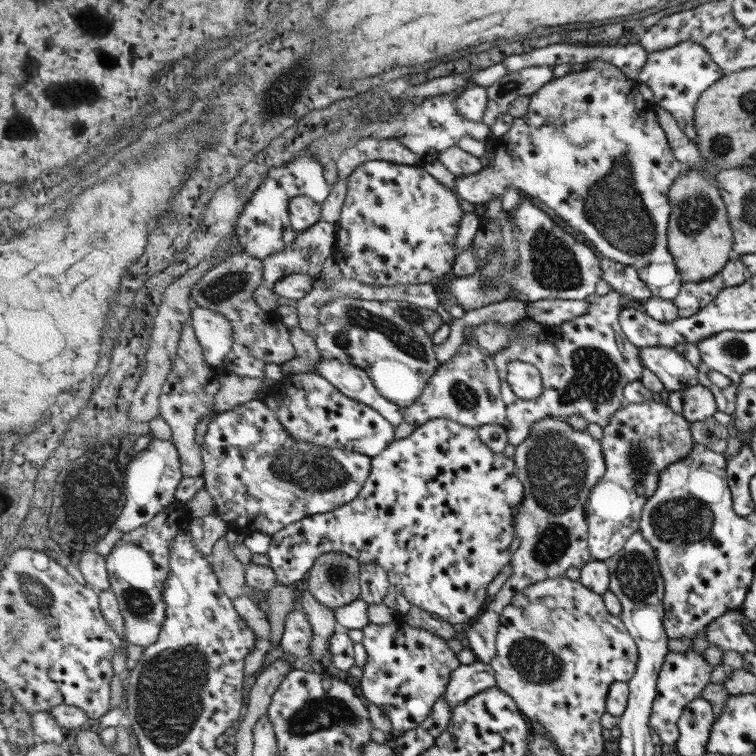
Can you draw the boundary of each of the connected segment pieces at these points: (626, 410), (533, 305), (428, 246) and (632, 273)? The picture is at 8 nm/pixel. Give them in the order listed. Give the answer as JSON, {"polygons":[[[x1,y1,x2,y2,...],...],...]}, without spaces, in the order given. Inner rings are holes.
{"polygons":[[[664,401,624,404,619,411,615,412,612,421,605,427,604,436,601,439,607,470,599,484,592,490,588,505,588,541,594,559,606,561,619,554,629,538,640,530,645,506,660,485,661,471,685,458,697,445,693,439,691,427,692,423,685,419,684,415,675,413,668,402]],[[544,298,527,304,528,317,544,325,562,325,589,310,588,300]],[[377,159,357,166,347,181,349,186,348,194,342,208,342,217,336,222,338,226,338,239,336,240,336,252,332,256,344,278,360,280,363,284,371,286,408,285,411,283,431,283,436,285,447,272,454,268,456,262,455,238,459,234,459,224,461,224,466,210,462,209,460,196,451,191,449,186,441,182,440,179,435,178,423,165,395,164]],[[602,255,603,279,611,286,611,290,621,293,635,303,644,303,653,294,646,282,641,280,638,270]]]}

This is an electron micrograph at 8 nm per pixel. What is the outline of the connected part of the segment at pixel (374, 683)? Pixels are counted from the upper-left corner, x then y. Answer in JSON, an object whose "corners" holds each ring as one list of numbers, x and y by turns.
{"corners":[[400,618,385,625,372,622,362,632,361,643,368,653,363,676,358,682,362,696,387,713,394,735,416,729,431,716,437,700,446,694,453,671,462,665,457,654,444,638,424,628,412,628]]}

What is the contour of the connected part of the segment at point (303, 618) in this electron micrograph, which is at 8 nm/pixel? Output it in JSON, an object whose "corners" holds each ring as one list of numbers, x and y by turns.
{"corners":[[293,611,286,620,286,627,282,635,282,646,293,659,309,658,309,644,312,642,313,630,309,616,305,611]]}

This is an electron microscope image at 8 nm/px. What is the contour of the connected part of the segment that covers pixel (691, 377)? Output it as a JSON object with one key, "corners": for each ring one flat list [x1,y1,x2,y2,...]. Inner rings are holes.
{"corners":[[645,347,640,349,644,367,659,376,668,393,699,385,699,370,675,348]]}

